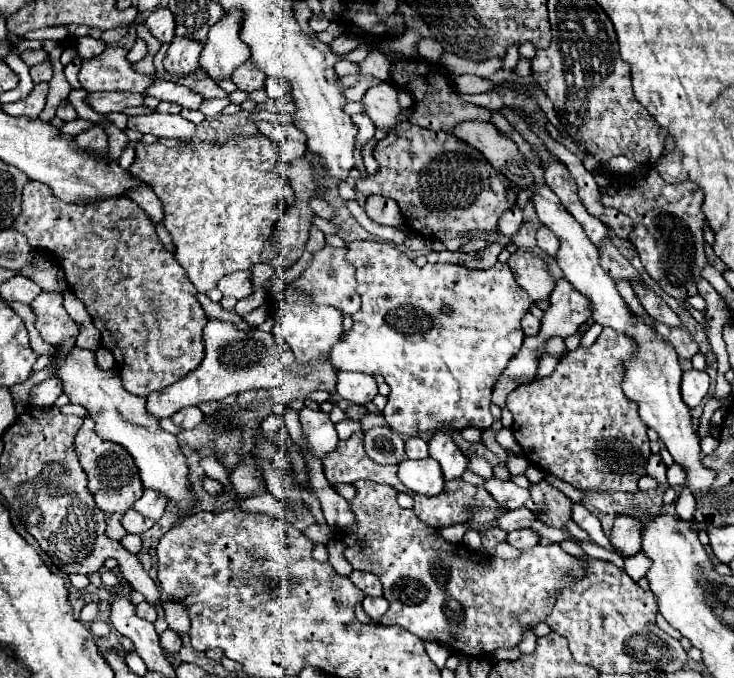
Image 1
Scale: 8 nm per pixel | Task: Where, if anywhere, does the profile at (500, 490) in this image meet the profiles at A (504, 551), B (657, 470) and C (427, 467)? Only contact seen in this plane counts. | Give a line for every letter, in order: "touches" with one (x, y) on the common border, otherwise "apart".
A: apart
B: apart
C: apart

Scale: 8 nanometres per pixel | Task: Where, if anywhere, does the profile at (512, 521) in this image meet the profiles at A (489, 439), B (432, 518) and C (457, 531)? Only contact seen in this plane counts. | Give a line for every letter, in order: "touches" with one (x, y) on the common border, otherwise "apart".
A: apart
B: touches (501, 516)
C: apart

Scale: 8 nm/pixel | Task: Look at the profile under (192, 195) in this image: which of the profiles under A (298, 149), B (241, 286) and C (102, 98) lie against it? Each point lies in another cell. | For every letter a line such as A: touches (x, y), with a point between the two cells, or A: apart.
A: touches (277, 153)
B: touches (230, 273)
C: apart

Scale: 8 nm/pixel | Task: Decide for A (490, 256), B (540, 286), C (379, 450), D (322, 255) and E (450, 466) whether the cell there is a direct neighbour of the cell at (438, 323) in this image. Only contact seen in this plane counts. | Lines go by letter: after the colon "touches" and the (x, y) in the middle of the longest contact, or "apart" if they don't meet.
A: touches (463, 265)
B: touches (519, 284)
C: touches (394, 429)
D: touches (355, 281)
E: touches (445, 426)

